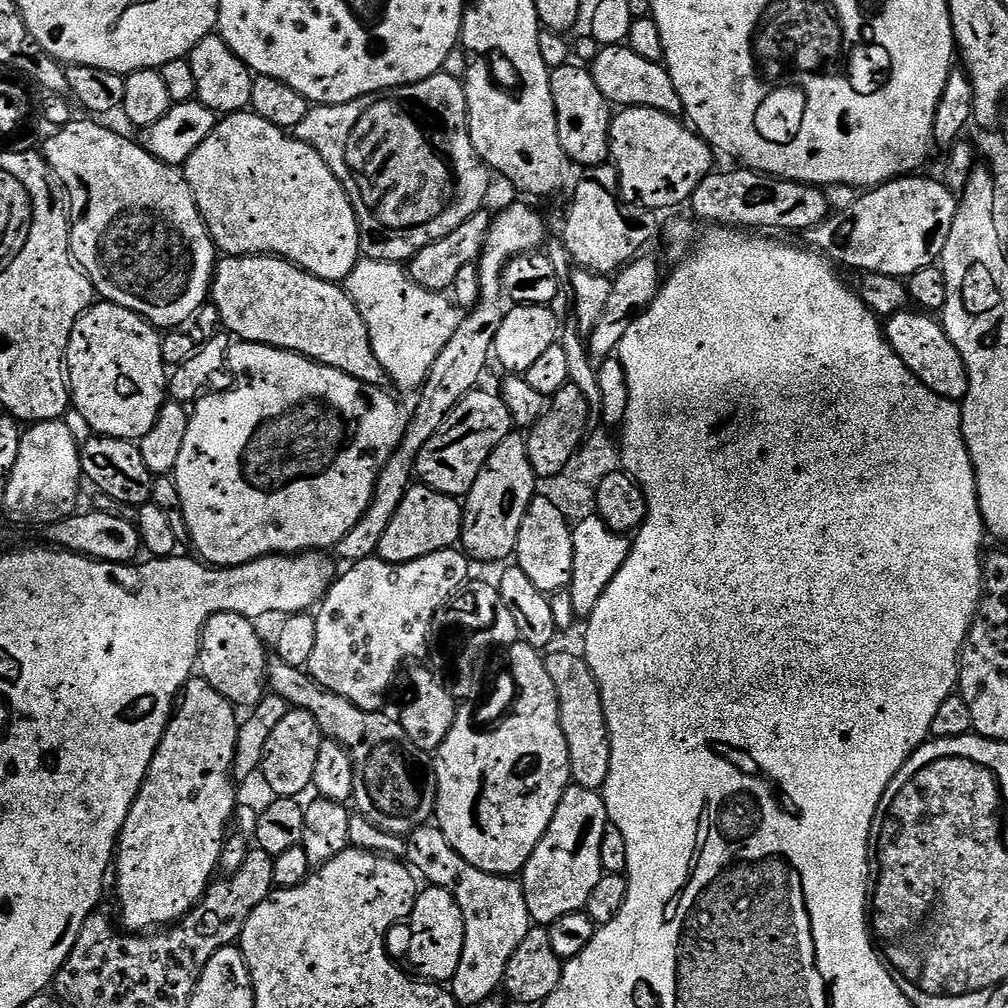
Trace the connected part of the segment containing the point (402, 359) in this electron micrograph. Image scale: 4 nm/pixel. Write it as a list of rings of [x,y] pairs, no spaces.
[[[361,259],[346,281],[346,291],[369,332],[374,358],[378,358],[391,383],[420,390],[428,380],[438,354],[454,338],[462,319],[461,309],[447,295],[418,286],[399,264]]]

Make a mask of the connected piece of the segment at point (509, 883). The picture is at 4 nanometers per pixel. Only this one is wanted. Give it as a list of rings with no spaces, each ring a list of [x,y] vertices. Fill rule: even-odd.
[[[436,826],[413,830],[406,840],[406,860],[421,877],[424,875],[428,879],[431,887],[446,889],[454,902],[458,902],[458,910],[462,910],[464,919],[464,945],[462,962],[458,962],[458,970],[450,982],[450,991],[456,997],[457,1005],[479,1006],[495,993],[492,992],[495,988],[503,985],[510,954],[518,950],[522,938],[526,938],[534,926],[526,910],[523,887],[515,879],[495,876],[470,866],[470,862],[459,856],[450,842],[446,842]]]

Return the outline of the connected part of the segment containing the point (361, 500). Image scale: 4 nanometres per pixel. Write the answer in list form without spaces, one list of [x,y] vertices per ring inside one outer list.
[[[233,343],[228,349],[228,370],[238,383],[227,390],[205,394],[195,401],[188,417],[186,436],[182,438],[182,450],[178,454],[174,479],[178,486],[180,513],[188,527],[187,539],[192,540],[193,546],[200,551],[199,559],[216,568],[236,568],[263,556],[295,556],[301,552],[335,549],[366,514],[379,472],[403,442],[406,420],[404,416],[400,417],[399,406],[387,396],[384,388],[366,385],[342,370],[270,345]]]

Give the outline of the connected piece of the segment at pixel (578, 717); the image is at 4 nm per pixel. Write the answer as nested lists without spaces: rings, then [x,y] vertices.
[[[552,652],[544,656],[546,674],[554,682],[558,694],[562,734],[566,734],[572,784],[577,788],[600,792],[610,774],[610,750],[612,742],[608,739],[608,723],[602,706],[602,694],[588,661],[583,655],[572,652]]]

